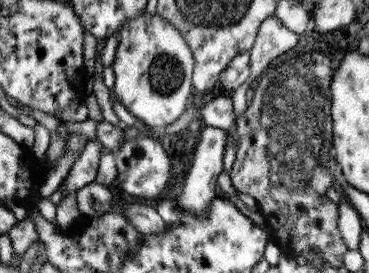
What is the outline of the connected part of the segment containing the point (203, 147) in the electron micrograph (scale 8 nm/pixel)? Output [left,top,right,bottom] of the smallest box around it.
[175,126,227,216]

